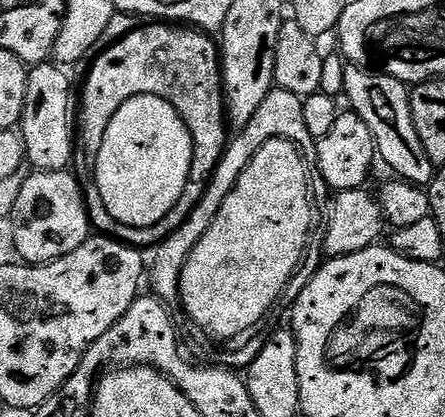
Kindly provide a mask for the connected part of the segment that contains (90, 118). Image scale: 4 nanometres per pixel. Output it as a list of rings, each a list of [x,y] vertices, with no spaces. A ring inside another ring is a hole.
[[[159,21],[145,25],[147,26],[127,34],[94,61],[87,75],[83,93],[79,96],[76,120],[76,154],[84,159],[81,164],[76,164],[75,173],[84,190],[88,222],[94,230],[106,235],[116,234],[122,242],[137,249],[147,246],[150,248],[163,242],[191,215],[229,142],[225,105],[218,97],[222,64],[221,51],[216,40],[214,43],[212,36],[191,27],[182,29]],[[141,95],[161,97],[177,109],[178,115],[190,131],[193,161],[183,194],[177,205],[162,221],[149,227],[125,227],[119,225],[105,209],[100,191],[94,186],[94,170],[105,130],[114,114],[125,101]]]

